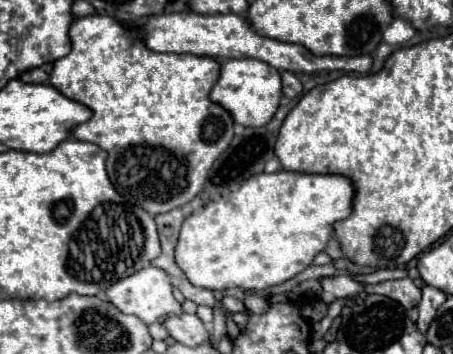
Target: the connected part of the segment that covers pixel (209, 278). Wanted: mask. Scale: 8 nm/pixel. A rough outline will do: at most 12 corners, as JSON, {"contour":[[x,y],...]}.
{"contour":[[254,175],[182,223],[210,291],[270,289],[352,213],[342,175]]}

